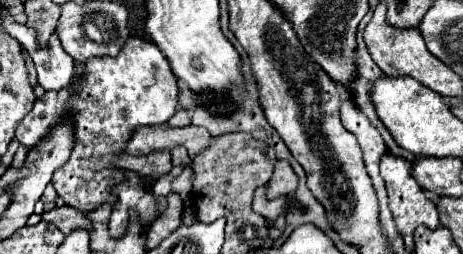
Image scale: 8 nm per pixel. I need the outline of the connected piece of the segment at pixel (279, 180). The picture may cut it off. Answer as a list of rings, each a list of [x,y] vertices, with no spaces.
[[[276,160],[274,174],[266,184],[266,196],[270,200],[278,196],[288,196],[288,194],[294,194],[296,188],[298,188],[298,176],[294,174],[288,160]]]

